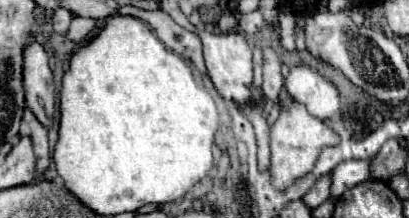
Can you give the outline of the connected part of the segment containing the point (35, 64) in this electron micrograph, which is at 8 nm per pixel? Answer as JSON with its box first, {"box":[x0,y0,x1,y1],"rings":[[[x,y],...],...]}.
{"box":[23,42,55,128],"rings":[[[29,42],[23,48],[23,88],[27,108],[49,128],[55,112],[55,86],[49,56],[39,42]]]}

